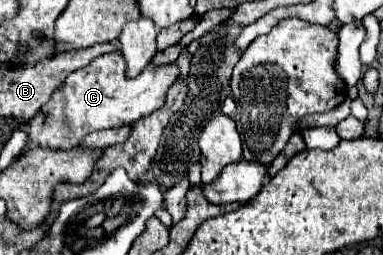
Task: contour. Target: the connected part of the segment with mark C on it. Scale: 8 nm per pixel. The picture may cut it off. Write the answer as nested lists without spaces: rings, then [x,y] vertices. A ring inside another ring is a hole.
[[[112,52],[112,54],[102,54],[96,60],[92,60],[86,68],[72,72],[66,78],[64,86],[28,124],[32,144],[40,148],[70,150],[80,146],[82,138],[94,130],[132,124],[160,110],[160,106],[164,106],[164,96],[168,88],[180,76],[180,68],[176,64],[164,64],[164,66],[150,64],[136,78],[128,78],[124,70],[126,62],[122,52]]]

